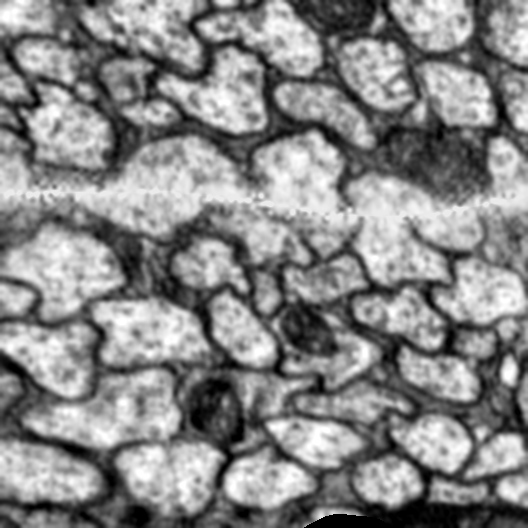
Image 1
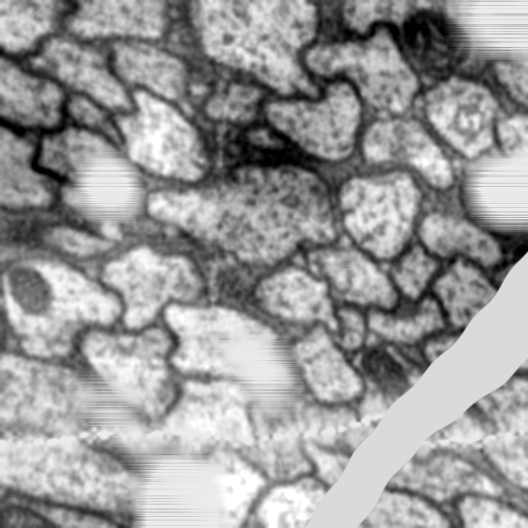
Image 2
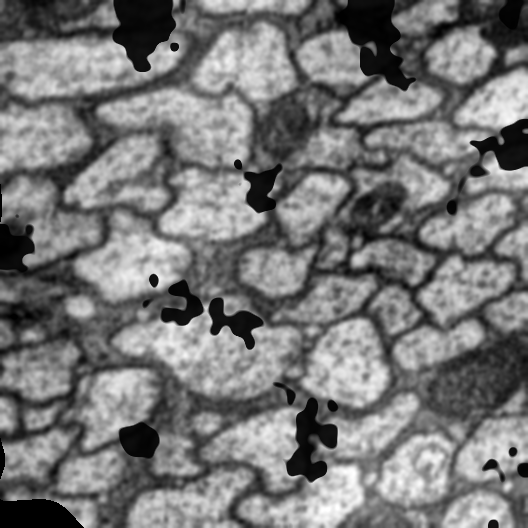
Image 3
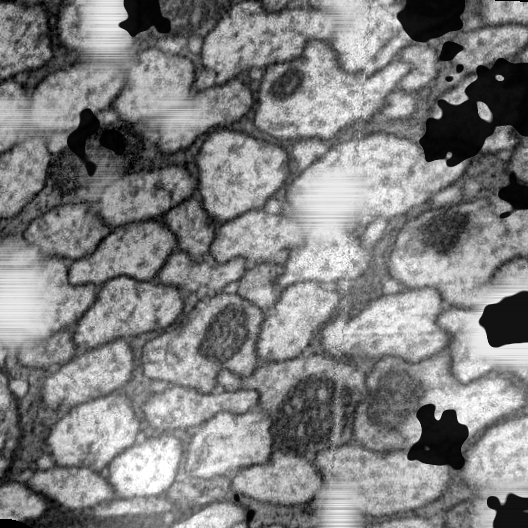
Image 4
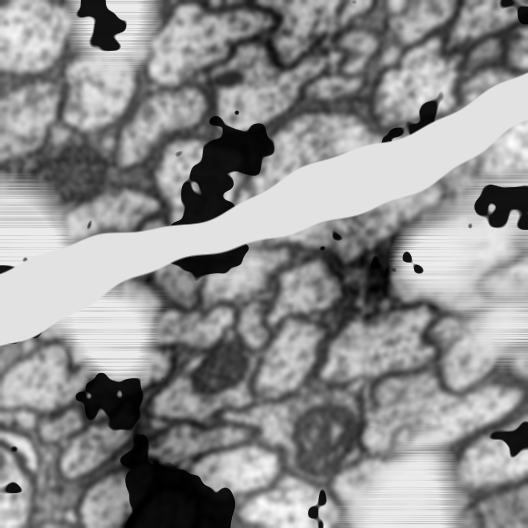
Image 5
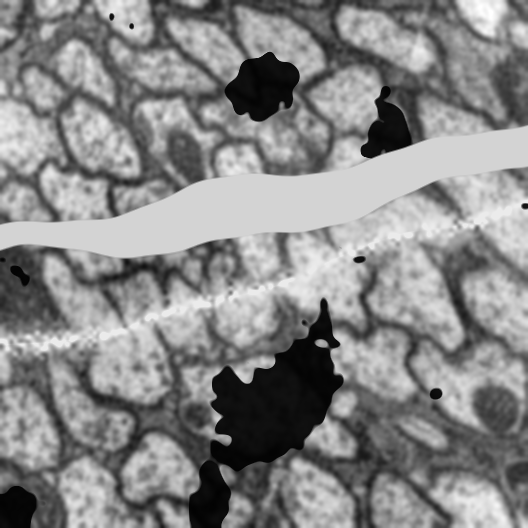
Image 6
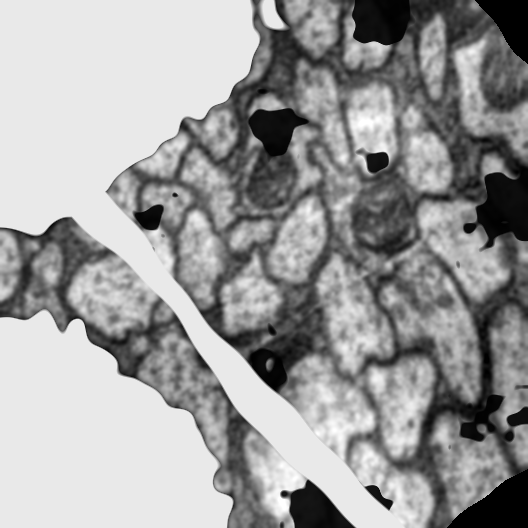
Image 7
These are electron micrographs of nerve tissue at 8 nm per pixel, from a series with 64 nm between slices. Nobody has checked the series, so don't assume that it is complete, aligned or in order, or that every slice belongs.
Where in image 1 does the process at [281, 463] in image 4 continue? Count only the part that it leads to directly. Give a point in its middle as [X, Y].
[266, 481]

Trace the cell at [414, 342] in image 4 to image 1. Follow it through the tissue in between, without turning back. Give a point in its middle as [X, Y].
[149, 332]

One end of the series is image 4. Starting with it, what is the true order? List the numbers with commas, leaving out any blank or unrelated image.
4, 7, 5, 1, 3, 2, 6

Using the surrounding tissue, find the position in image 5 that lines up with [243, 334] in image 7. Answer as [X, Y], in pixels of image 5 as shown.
[339, 262]

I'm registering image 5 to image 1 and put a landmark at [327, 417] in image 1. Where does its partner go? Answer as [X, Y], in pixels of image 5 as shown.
[204, 454]

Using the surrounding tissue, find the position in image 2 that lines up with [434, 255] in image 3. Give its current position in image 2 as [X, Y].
[436, 323]

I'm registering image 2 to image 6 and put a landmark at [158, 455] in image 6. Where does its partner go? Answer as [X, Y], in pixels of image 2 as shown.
[338, 139]

